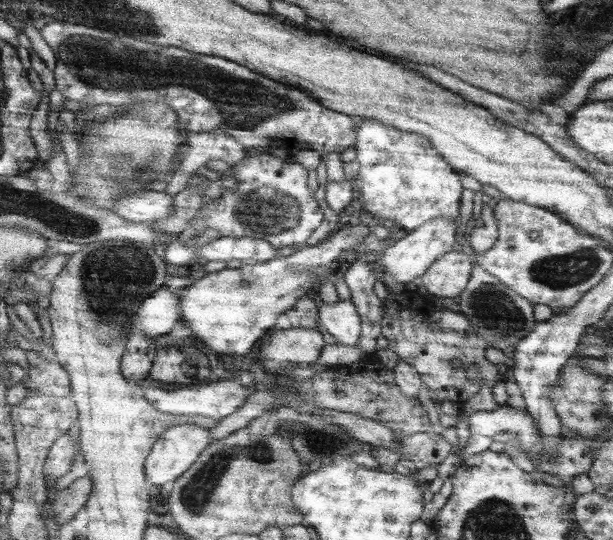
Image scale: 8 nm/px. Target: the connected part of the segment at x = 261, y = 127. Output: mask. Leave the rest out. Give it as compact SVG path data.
M53 22L43 26L41 35L56 58L56 87L69 100L92 106L124 106L141 100L157 100L169 104L179 114L186 134L223 129L249 151L297 146L299 151L340 154L356 142L354 117L327 108L309 93L237 61L151 44L131 36L117 36L115 32L103 32L83 24Z

